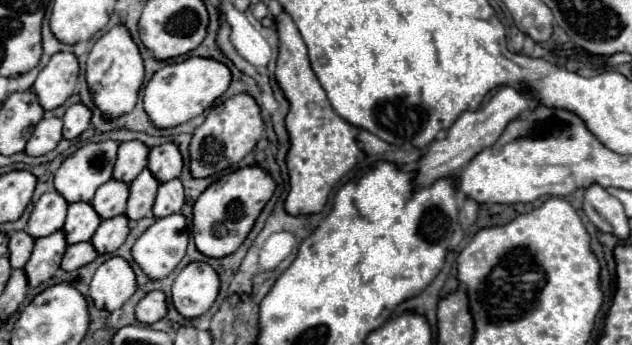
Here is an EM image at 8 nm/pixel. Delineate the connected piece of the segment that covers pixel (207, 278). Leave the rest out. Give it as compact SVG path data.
M206 261L186 265L172 285L172 301L180 315L192 319L210 309L220 291L218 273Z

